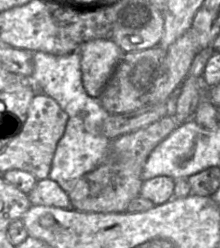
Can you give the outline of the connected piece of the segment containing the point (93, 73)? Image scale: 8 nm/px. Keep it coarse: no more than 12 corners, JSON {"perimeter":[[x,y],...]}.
{"perimeter":[[111,39],[79,46],[82,84],[98,98],[124,55]]}

